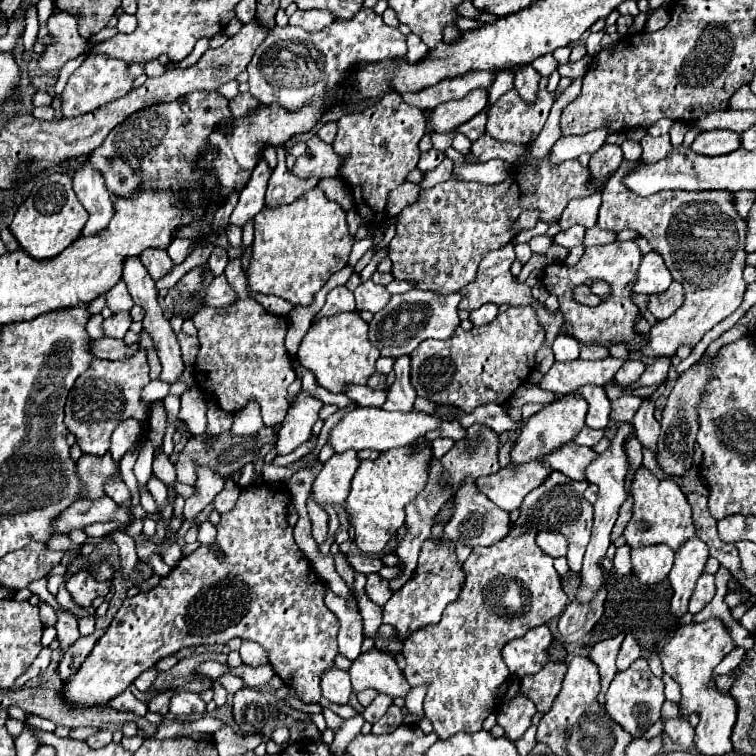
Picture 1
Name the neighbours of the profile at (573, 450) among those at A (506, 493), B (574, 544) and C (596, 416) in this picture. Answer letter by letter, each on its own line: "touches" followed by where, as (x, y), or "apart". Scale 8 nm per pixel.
A: touches (547, 464)
B: touches (566, 476)
C: apart

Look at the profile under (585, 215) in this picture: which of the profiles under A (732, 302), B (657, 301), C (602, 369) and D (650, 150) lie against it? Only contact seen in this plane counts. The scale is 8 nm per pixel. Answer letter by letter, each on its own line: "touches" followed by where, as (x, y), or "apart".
A: touches (599, 208)
B: apart
C: apart
D: apart

